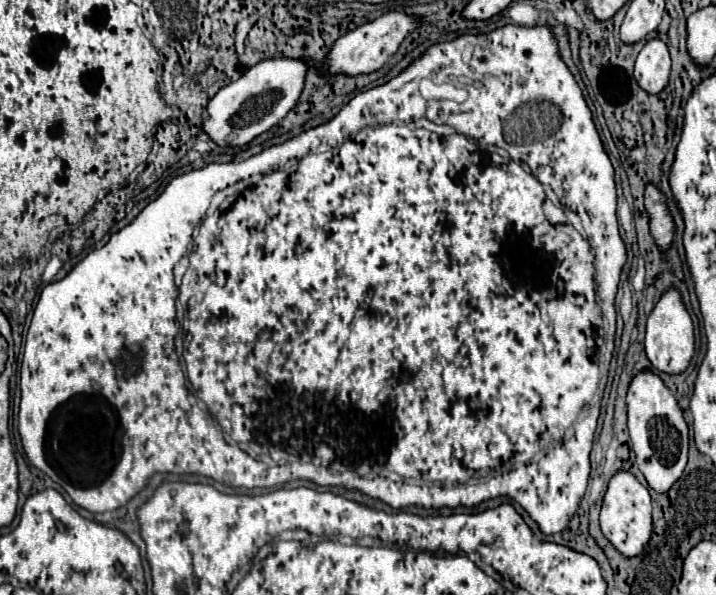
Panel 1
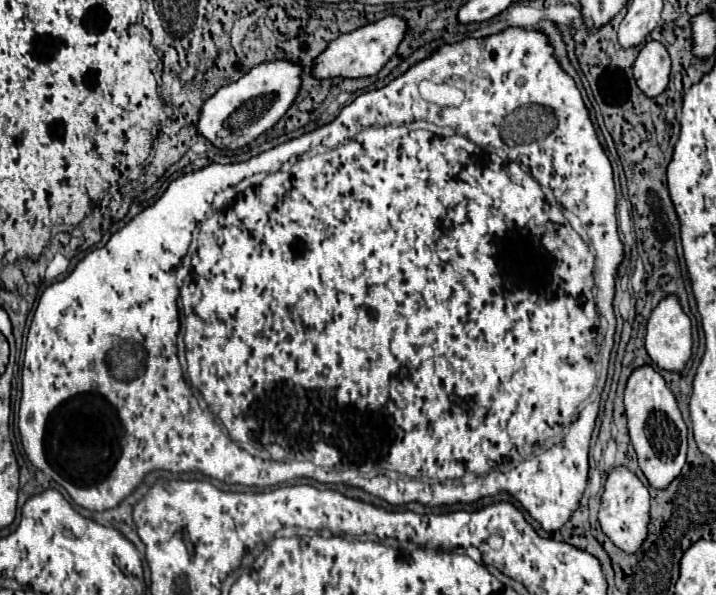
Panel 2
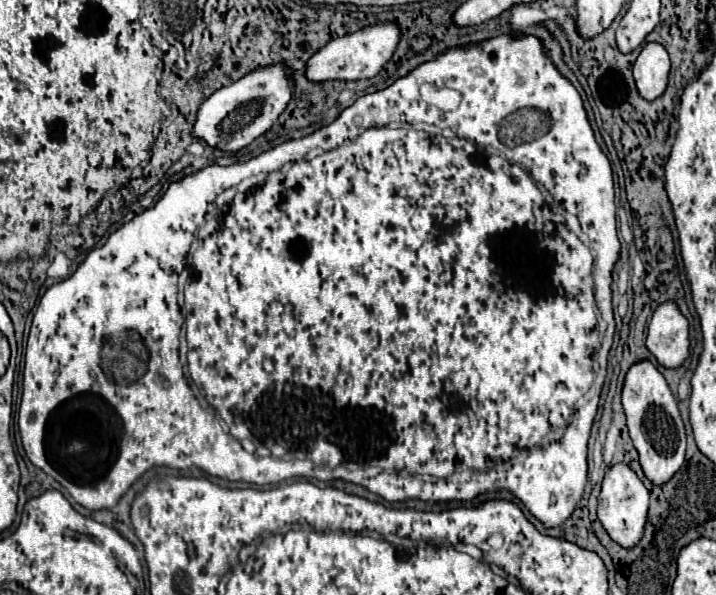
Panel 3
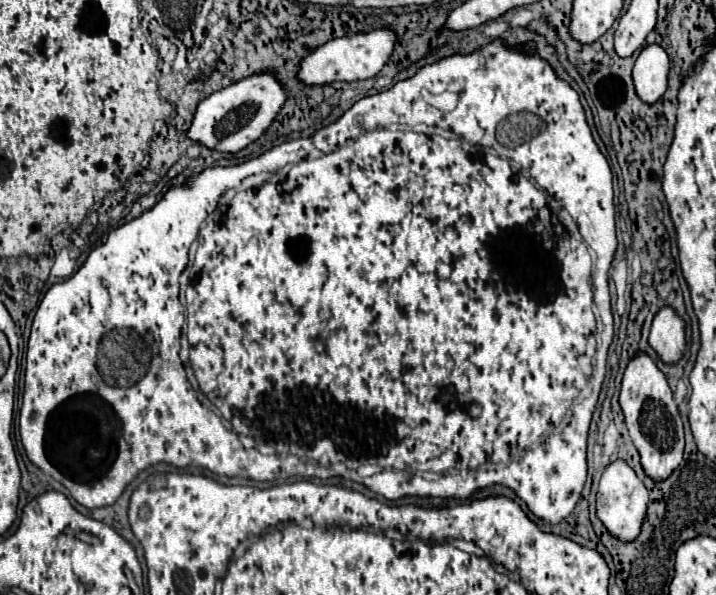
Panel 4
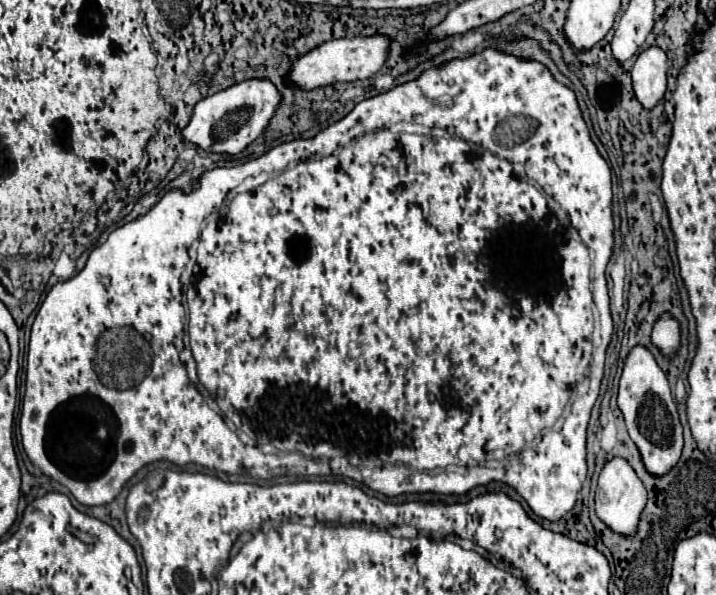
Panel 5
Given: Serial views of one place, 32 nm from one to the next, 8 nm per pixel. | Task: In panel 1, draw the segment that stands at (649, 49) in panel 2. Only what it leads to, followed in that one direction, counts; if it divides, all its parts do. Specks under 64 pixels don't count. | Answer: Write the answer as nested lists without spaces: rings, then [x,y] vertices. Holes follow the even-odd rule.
[[[648,40],[634,66],[634,78],[646,94],[660,94],[670,76],[670,54],[662,40]]]

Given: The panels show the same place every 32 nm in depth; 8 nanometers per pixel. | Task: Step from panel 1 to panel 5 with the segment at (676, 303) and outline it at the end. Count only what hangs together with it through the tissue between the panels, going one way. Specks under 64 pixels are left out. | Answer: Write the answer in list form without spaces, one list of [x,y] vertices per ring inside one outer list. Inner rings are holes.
[[[664,314],[658,318],[652,332],[652,342],[660,348],[664,356],[676,354],[680,346],[680,328],[678,328],[678,322],[670,314]]]

